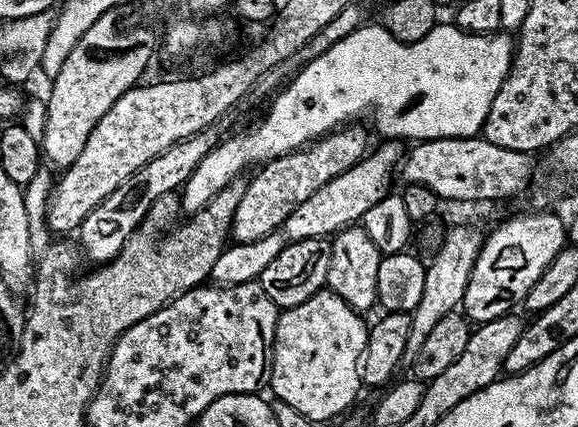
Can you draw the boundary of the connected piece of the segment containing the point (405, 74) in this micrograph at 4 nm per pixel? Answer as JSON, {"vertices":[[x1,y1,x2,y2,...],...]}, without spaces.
{"vertices":[[362,24,357,30,352,31,348,36,344,36,338,43,328,48,323,55,316,56,311,62,305,63,301,67,302,71,295,73,293,77,285,83,284,88,279,89,273,95,274,103,270,106,270,111,266,114,266,119,259,124,255,130,250,130,247,134,242,134,239,138,235,136,227,137,219,142,217,148,210,150,208,156,204,156,204,160,200,160,200,164,192,172,192,176,184,184,184,189,180,194,180,206,183,211,197,212,206,205,210,199,214,198,224,187,231,185,235,181,234,178,241,170,246,170,249,166,257,167,259,164,271,162,273,158,279,158,285,154,291,154,293,150,300,150,303,146,309,146,316,138,322,137,323,134,329,134,331,130,339,129,351,120,358,120,361,114,374,114,374,126,383,135,386,140,407,140,406,138,414,138,410,140,429,140,431,138,473,138,485,127,486,117,488,116,488,108,492,104,492,100,496,100,496,92,500,92,500,84,504,84,504,80,510,74,510,67,514,57,514,48,516,45,513,37,505,38,505,33,498,32,495,34,469,34,461,30,459,26,453,24,436,24,432,28,432,32,428,32,428,36,424,36,415,42,399,42,397,38,391,36,389,30,381,24,368,26]]}

